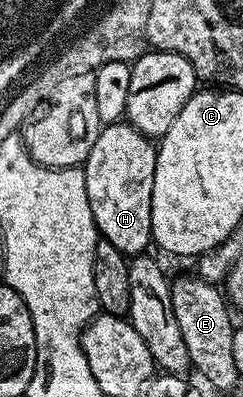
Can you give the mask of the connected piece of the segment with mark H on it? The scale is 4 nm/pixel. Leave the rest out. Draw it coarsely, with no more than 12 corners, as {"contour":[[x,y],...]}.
{"contour":[[107,123],[84,164],[97,234],[128,257],[152,243],[158,148]]}

